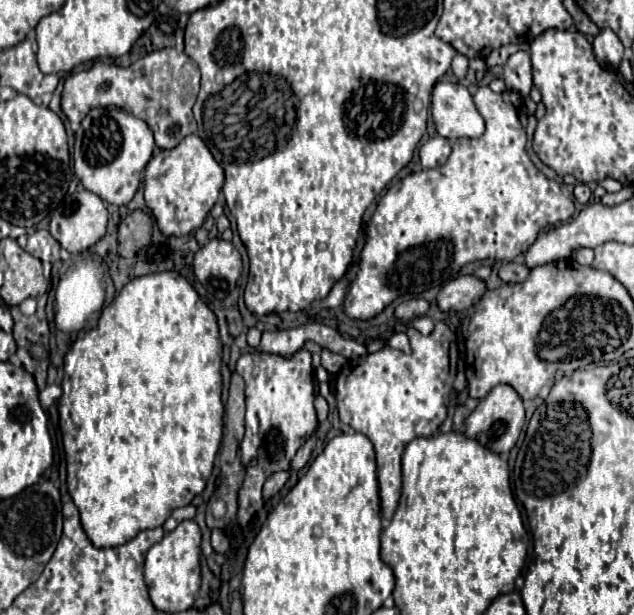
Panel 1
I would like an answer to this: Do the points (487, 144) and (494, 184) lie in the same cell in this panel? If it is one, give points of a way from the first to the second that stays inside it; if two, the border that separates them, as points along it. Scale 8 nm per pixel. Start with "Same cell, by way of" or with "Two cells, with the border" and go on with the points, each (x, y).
Same cell, by way of (492, 164)

